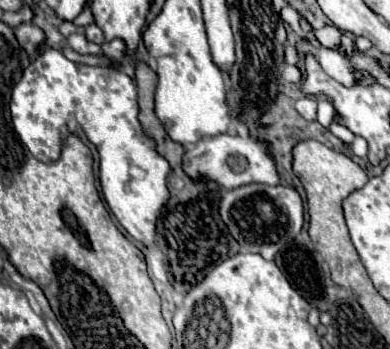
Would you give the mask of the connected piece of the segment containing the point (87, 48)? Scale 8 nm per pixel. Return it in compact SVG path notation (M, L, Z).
M73 33L69 35L69 45L77 51L77 53L89 53L89 55L99 55L101 47L91 43L83 33Z

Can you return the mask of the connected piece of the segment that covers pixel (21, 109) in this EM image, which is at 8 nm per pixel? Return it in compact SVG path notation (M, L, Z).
M45 47L37 59L29 63L29 67L23 71L21 79L15 83L13 93L11 93L11 119L13 127L19 135L19 139L27 145L27 149L41 159L43 163L53 163L61 155L61 127L67 125L67 119L75 115L79 127L87 135L87 139L97 147L99 151L99 181L103 189L103 197L111 209L111 213L117 217L117 221L127 229L127 233L141 241L141 243L151 243L155 239L155 221L159 217L161 207L169 199L167 191L167 175L171 171L169 163L165 157L157 153L157 147L153 143L153 137L149 137L137 115L139 115L139 105L137 105L137 85L135 81L115 69L113 65L79 65L69 61L61 51Z

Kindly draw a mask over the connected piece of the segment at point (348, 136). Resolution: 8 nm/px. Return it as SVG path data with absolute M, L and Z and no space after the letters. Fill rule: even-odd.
M331 123L329 131L331 131L337 139L341 139L345 145L351 145L351 143L353 143L353 139L355 139L355 135L353 135L347 127L343 127L343 125L339 125L339 123Z

